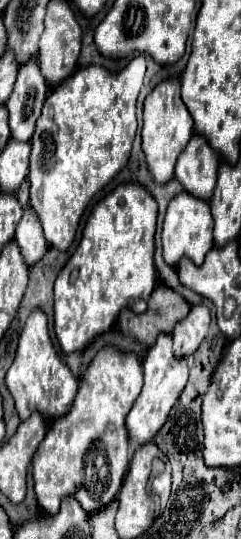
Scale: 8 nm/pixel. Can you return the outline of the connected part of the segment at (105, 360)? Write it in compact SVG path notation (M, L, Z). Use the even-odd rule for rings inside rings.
M102 349L86 369L84 377L80 379L80 389L74 399L74 407L60 419L56 419L46 433L44 441L40 443L32 467L34 467L34 489L38 503L44 513L54 515L58 513L60 501L66 495L72 495L86 513L100 511L106 503L116 501L116 495L122 487L122 479L128 471L128 433L124 427L124 419L138 399L142 389L142 363L132 353L120 353L116 349Z

